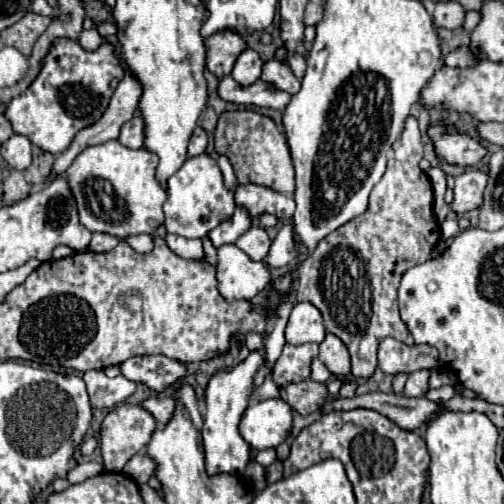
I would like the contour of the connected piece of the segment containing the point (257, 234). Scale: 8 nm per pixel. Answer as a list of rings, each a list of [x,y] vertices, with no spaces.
[[[252,225],[238,241],[234,243],[238,249],[242,249],[252,261],[264,261],[264,257],[270,251],[270,239],[262,227]]]

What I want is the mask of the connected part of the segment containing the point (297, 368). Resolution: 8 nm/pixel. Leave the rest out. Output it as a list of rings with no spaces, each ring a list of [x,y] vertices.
[[[318,343],[284,345],[282,357],[274,365],[274,383],[286,385],[292,381],[302,381],[310,375],[310,361],[318,355]]]

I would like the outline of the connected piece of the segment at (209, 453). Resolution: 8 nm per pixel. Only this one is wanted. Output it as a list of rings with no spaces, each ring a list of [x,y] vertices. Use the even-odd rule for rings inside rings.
[[[250,353],[250,357],[244,363],[232,367],[230,371],[220,371],[210,379],[210,385],[205,391],[204,427],[202,427],[206,473],[210,477],[218,473],[244,475],[250,463],[250,445],[238,433],[238,423],[244,409],[248,407],[252,395],[252,377],[260,365],[264,365],[264,357],[260,353]]]

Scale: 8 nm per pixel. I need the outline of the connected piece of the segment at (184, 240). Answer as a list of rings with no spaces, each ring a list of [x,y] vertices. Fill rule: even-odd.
[[[168,233],[166,243],[182,259],[202,259],[204,257],[200,239],[188,239],[188,237],[182,237],[182,235],[170,235]]]

